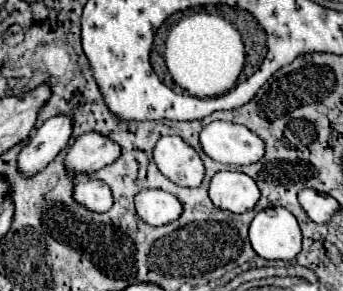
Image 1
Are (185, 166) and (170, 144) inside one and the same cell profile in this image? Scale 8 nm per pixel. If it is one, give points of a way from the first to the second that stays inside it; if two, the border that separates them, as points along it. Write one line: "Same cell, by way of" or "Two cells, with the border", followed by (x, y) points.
Same cell, by way of (175, 155)

